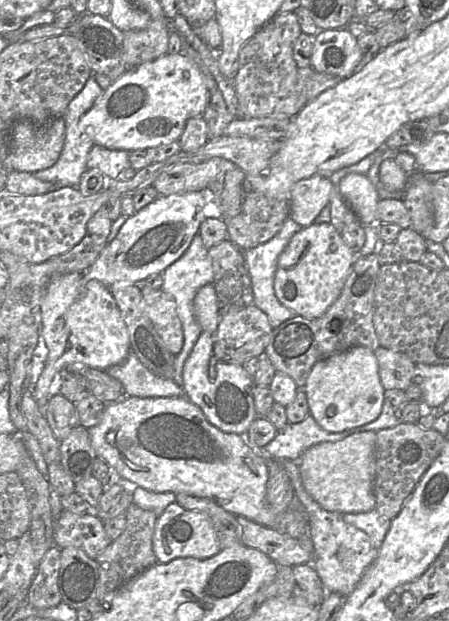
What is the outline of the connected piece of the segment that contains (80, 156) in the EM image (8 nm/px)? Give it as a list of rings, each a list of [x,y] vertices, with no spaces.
[[[92,75],[85,83],[83,89],[71,100],[63,114],[65,138],[60,156],[53,166],[33,173],[36,178],[45,182],[53,183],[58,187],[77,187],[82,174],[87,170],[87,158],[94,145],[84,129],[82,129],[82,117],[100,98],[103,92],[104,90],[99,86]]]

